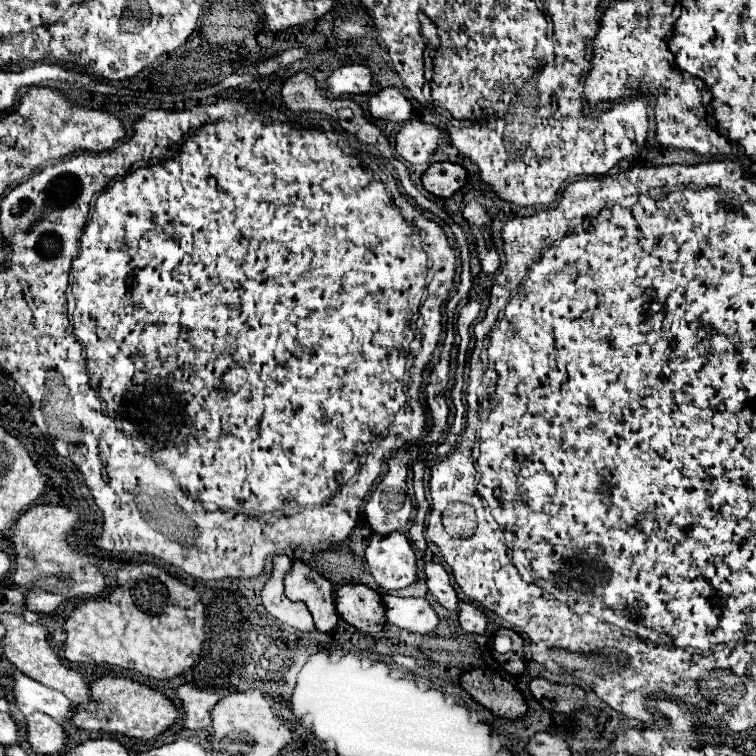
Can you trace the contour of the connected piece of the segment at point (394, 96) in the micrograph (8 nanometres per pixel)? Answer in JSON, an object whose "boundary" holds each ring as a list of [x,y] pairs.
{"boundary":[[[383,88],[369,96],[369,112],[377,120],[403,124],[411,120],[413,106],[399,88]]]}

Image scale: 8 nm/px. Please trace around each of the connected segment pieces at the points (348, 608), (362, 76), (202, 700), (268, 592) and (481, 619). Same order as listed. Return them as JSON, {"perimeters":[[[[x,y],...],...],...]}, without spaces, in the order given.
{"perimeters":[[[[343,584],[333,588],[337,614],[361,632],[377,634],[385,626],[385,606],[377,590],[363,584]]],[[[353,64],[353,66],[341,66],[327,78],[327,90],[335,96],[345,96],[345,94],[365,94],[373,86],[373,76],[371,70]]],[[[179,686],[175,690],[175,696],[183,704],[183,728],[187,730],[197,730],[197,728],[207,728],[211,724],[211,708],[217,704],[221,698],[215,692],[201,692],[199,688],[193,686]]],[[[285,554],[273,558],[271,576],[261,590],[261,602],[263,602],[265,610],[271,616],[275,616],[279,622],[289,624],[303,632],[315,632],[313,616],[309,614],[307,606],[303,602],[291,602],[283,594],[283,578],[289,572],[289,566],[291,566],[291,560]]],[[[469,602],[459,604],[459,618],[457,620],[459,620],[459,626],[467,634],[483,634],[485,626],[487,626],[487,616]]]]}

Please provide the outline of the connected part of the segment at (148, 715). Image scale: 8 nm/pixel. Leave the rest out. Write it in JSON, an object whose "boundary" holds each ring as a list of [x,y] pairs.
{"boundary":[[[101,676],[89,686],[91,686],[89,704],[77,704],[73,708],[71,724],[79,730],[105,730],[105,732],[119,732],[123,736],[137,740],[151,740],[153,736],[167,730],[179,714],[169,698],[131,678]]]}

